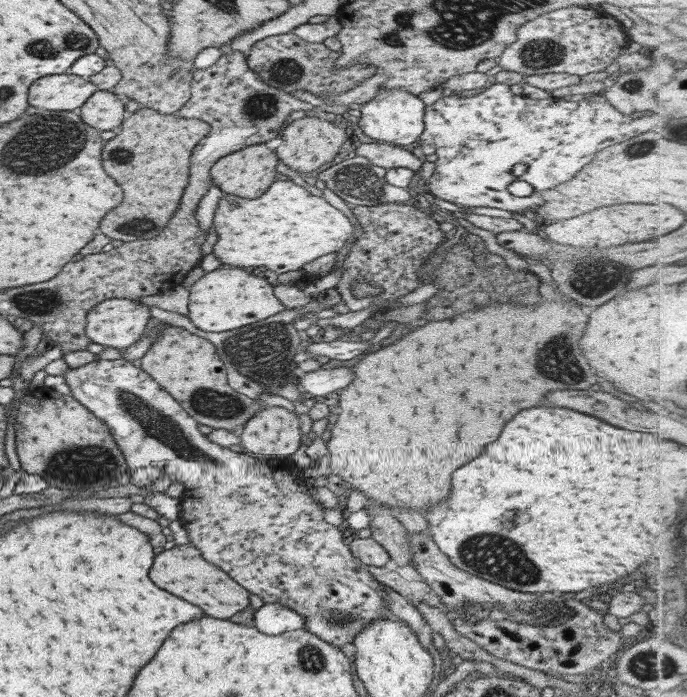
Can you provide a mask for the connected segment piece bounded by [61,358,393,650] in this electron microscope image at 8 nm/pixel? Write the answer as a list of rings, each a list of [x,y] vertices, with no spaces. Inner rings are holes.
[[[125,359],[117,360],[94,360],[76,368],[67,368],[64,375],[65,383],[69,385],[69,394],[82,404],[88,412],[91,412],[95,418],[107,426],[109,434],[113,436],[115,444],[123,455],[124,462],[129,470],[133,468],[145,468],[159,466],[164,472],[167,472],[176,482],[183,486],[184,491],[179,497],[181,500],[181,515],[179,515],[180,524],[187,532],[188,543],[199,550],[199,555],[203,560],[207,560],[213,566],[217,566],[219,570],[223,570],[228,574],[231,580],[235,580],[239,586],[242,586],[248,593],[255,594],[257,598],[262,600],[262,604],[273,603],[280,604],[295,611],[299,616],[305,618],[304,629],[311,634],[315,634],[317,638],[321,638],[323,642],[329,642],[331,646],[337,646],[339,650],[352,642],[353,636],[359,634],[359,630],[363,630],[365,624],[371,624],[375,620],[383,620],[383,618],[393,617],[389,609],[385,607],[385,589],[362,565],[350,554],[348,546],[343,543],[343,534],[336,526],[328,524],[323,520],[323,508],[319,502],[309,496],[307,488],[301,485],[302,474],[301,469],[296,468],[294,464],[289,464],[285,458],[263,459],[262,456],[254,456],[248,453],[235,453],[227,449],[227,447],[219,446],[212,443],[197,429],[197,422],[188,416],[181,405],[173,400],[173,397],[163,390],[145,371],[133,366],[131,361]]]

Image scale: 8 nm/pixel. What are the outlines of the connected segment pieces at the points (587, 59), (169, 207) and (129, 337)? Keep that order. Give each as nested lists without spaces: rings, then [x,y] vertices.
[[[567,6],[536,16],[515,28],[515,42],[503,49],[496,63],[502,70],[517,72],[522,76],[565,73],[580,77],[589,72],[603,71],[614,62],[623,48],[629,46],[629,40],[623,26],[603,10]]]
[[[145,107],[126,114],[115,132],[117,136],[105,142],[101,152],[103,170],[117,182],[117,186],[121,186],[123,202],[103,216],[99,232],[111,240],[125,243],[153,240],[155,234],[165,229],[187,184],[189,154],[207,132],[209,125],[198,118],[179,118]]]
[[[111,298],[99,302],[87,315],[84,333],[91,343],[113,349],[136,344],[149,322],[149,308],[136,300]]]

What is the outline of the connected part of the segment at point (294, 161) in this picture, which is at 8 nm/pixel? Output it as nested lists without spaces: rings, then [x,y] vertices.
[[[307,113],[306,116],[293,120],[282,130],[279,142],[274,152],[281,164],[295,170],[302,176],[307,172],[317,170],[325,162],[329,162],[339,147],[348,138],[346,131],[333,122],[319,119],[314,113]]]

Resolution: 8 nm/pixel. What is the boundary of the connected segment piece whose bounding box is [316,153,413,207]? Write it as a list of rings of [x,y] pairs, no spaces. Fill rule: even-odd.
[[[358,153],[319,172],[316,178],[323,180],[325,187],[337,194],[349,207],[377,206],[377,204],[389,204],[389,202],[404,204],[413,199],[413,194],[407,188],[399,188],[385,181],[383,167],[375,166],[368,156]]]

